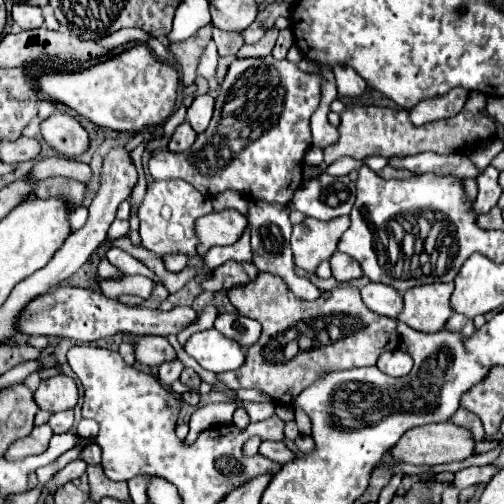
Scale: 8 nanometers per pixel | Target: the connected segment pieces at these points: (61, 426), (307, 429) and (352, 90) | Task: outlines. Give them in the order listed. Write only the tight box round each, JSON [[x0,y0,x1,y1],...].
[[48,410,74,434],[295,409,311,434],[334,66,366,96]]

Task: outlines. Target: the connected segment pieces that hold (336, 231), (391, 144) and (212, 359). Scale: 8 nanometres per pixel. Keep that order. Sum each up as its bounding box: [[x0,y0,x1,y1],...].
[[290,216,350,272],[324,92,496,164],[184,328,246,374]]

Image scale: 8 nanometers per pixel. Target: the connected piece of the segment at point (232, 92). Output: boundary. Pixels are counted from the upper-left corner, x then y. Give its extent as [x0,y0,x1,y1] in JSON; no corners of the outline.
[148,56,320,204]

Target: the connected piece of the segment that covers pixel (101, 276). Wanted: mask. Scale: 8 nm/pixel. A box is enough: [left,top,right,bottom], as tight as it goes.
[96,260,124,282]

